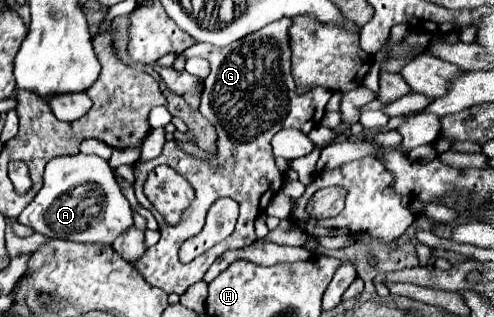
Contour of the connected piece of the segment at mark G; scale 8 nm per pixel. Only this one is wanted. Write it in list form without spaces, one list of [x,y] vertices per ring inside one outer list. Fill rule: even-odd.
[[[280,19],[264,29],[244,37],[242,41],[234,41],[228,47],[212,47],[198,43],[192,49],[184,51],[182,57],[204,57],[210,61],[210,73],[204,79],[204,95],[200,101],[200,109],[206,109],[206,117],[218,127],[218,153],[214,159],[202,161],[186,155],[180,151],[172,141],[168,141],[162,149],[162,153],[146,161],[136,177],[134,191],[142,207],[150,209],[160,227],[160,241],[154,247],[148,247],[144,257],[138,259],[136,267],[140,275],[154,287],[166,291],[166,293],[178,293],[182,295],[190,285],[200,281],[208,267],[220,257],[224,251],[248,247],[256,241],[254,235],[254,219],[266,209],[270,199],[280,191],[284,177],[282,171],[274,165],[270,139],[282,131],[282,129],[298,129],[302,133],[310,133],[314,127],[320,125],[324,107],[332,95],[332,91],[326,89],[312,89],[304,95],[296,93],[294,81],[290,75],[290,47],[288,47],[288,27],[292,25],[290,19]],[[158,165],[168,165],[176,173],[180,173],[196,191],[196,199],[190,204],[182,217],[182,221],[176,226],[170,226],[164,218],[156,211],[148,197],[142,191],[142,185],[148,177],[148,173]],[[218,197],[230,197],[238,201],[240,205],[240,217],[236,223],[234,233],[230,235],[230,241],[218,243],[206,253],[202,253],[192,263],[184,265],[178,259],[178,249],[184,239],[198,235],[204,227],[204,217],[210,205]]]

